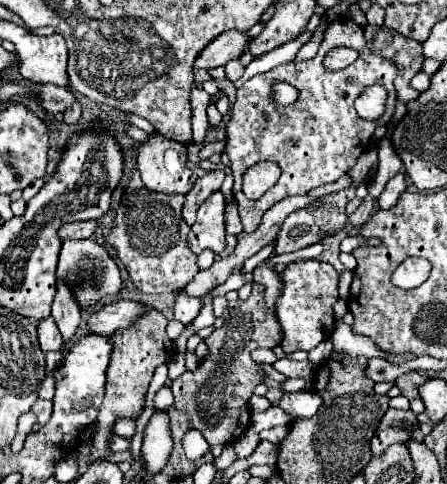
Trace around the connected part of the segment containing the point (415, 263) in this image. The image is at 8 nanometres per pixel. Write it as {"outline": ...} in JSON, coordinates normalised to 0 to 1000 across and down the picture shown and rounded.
{"outline":[[[911,531],[879,564],[879,589],[897,597],[928,597],[960,576],[964,548],[946,531]]]}

